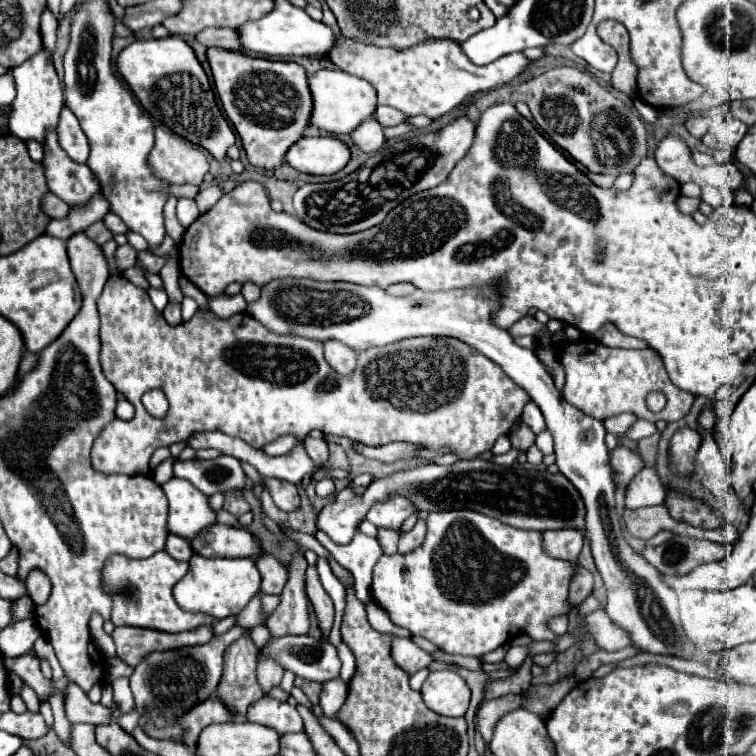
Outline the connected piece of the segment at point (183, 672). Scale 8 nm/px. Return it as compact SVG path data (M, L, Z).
M259 624L255 628L243 628L235 626L229 632L215 636L211 642L201 646L185 646L177 650L163 650L163 652L151 652L147 654L133 670L131 674L131 690L135 696L135 706L141 716L149 712L161 712L163 718L169 722L177 722L183 714L187 714L197 704L205 702L215 690L223 674L223 654L229 644L233 644L237 638L249 636L257 648L265 648L273 634L265 624Z

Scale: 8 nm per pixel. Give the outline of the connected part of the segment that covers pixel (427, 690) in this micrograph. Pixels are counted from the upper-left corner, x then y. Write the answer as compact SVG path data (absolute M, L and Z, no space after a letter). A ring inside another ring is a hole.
M431 672L421 688L427 708L441 716L463 716L469 706L469 686L465 680L453 672Z

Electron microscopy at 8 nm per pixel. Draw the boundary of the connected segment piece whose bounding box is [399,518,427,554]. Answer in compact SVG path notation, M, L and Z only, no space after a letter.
M419 518L417 524L413 526L413 530L401 536L401 540L399 540L399 552L405 554L405 552L411 552L417 546L421 546L421 542L425 540L425 532L427 532L427 524L425 524L425 520Z

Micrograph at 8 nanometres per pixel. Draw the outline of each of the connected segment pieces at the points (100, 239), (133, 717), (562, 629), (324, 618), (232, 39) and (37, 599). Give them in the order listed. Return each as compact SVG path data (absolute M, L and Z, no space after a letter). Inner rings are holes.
M99 220L99 222L95 222L95 224L91 224L87 230L85 230L85 234L87 234L87 238L91 238L97 246L103 246L105 242L109 242L111 238L113 238L113 234L105 228L105 224Z
M133 710L131 714L127 714L127 716L119 716L117 720L115 720L125 732L129 732L129 734L133 734L133 730L137 728L137 724L139 724L139 716L137 716L137 712Z
M555 616L555 618L549 620L547 626L549 626L549 630L551 630L553 634L559 634L559 636L561 636L561 634L567 632L567 622L569 622L567 616Z
M315 566L307 568L307 596L309 596L309 600L315 608L315 614L319 618L319 626L323 630L323 636L329 636L329 630L333 626L333 602L321 586Z
M209 28L197 34L197 40L203 46L217 46L227 50L239 50L237 46L237 32L231 28Z
M33 568L27 576L27 584L29 584L29 598L39 606L43 604L49 594L51 594L51 582L49 582L49 576L43 574L43 570L39 568Z

